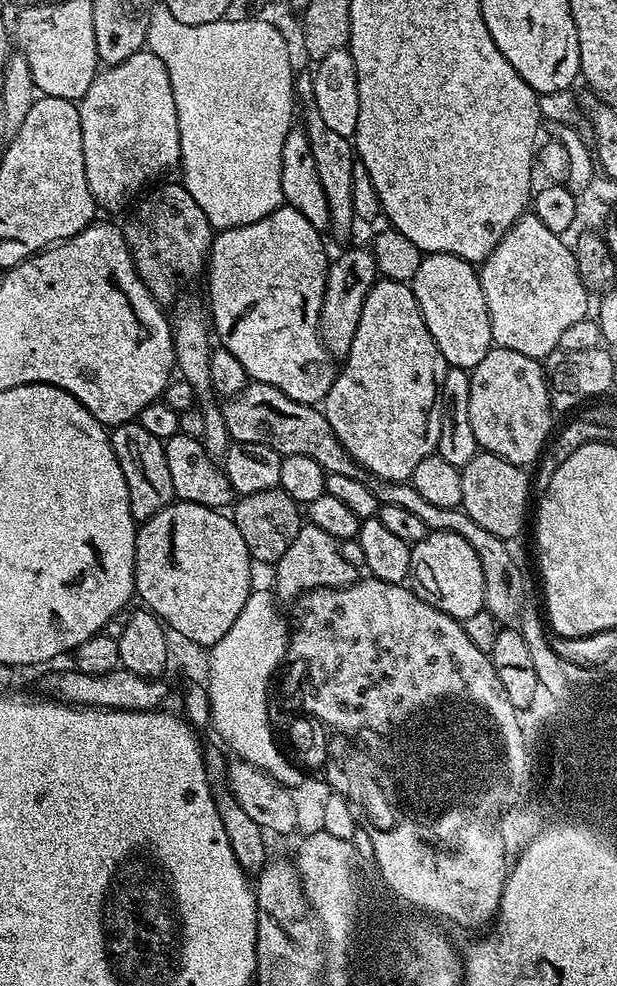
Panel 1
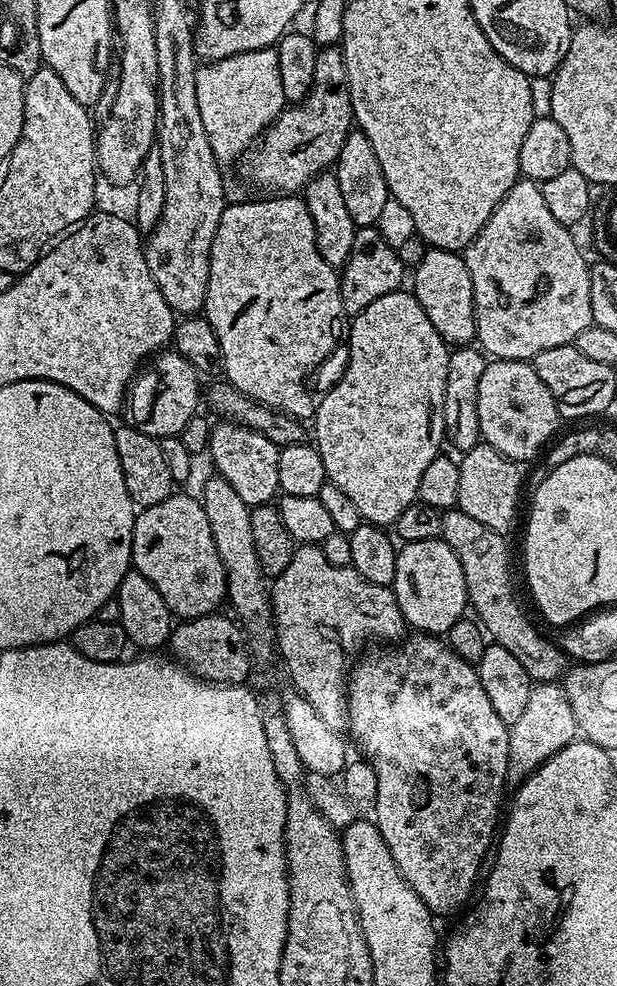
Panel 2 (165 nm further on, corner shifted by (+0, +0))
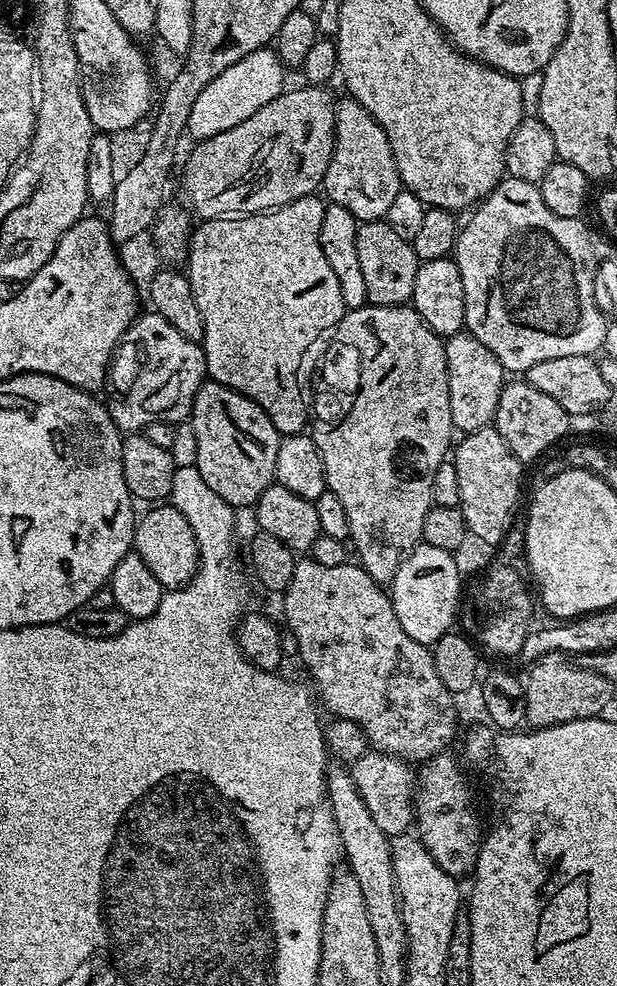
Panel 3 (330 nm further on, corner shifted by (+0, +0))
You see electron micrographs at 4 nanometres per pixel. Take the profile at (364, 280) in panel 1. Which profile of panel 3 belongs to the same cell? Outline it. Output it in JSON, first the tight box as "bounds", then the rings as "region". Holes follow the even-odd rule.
{"bounds":[356,219,421,306],"region":[[[387,219],[369,220],[361,223],[356,230],[358,246],[358,266],[362,266],[362,278],[366,282],[368,304],[394,306],[408,304],[412,299],[414,278],[421,261],[416,259],[412,241],[402,238],[396,228]]]}

